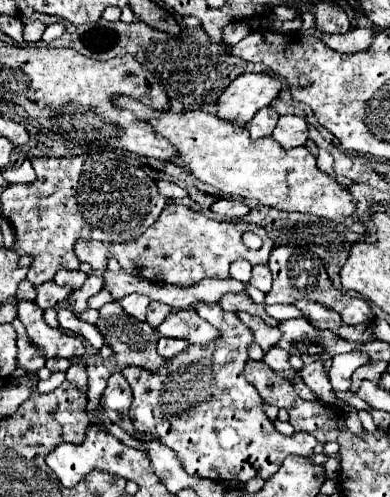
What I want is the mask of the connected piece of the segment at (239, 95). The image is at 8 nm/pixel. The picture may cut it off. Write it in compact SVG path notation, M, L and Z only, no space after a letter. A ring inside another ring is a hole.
M242 74L228 86L218 100L218 118L248 124L250 118L280 94L282 80L268 74Z

